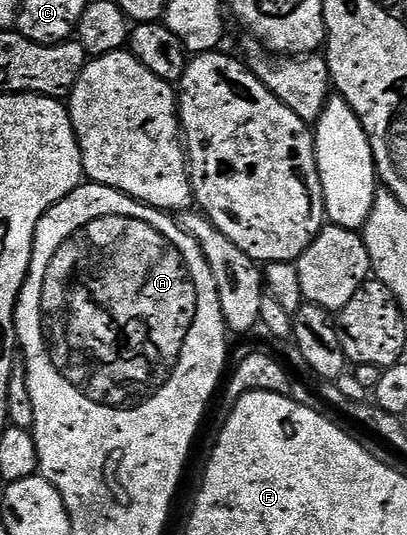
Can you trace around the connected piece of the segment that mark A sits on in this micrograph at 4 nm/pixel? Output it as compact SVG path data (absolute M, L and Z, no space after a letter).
M150 214L139 219L139 215L95 215L95 219L87 219L86 225L79 223L79 231L71 231L55 251L51 251L51 259L47 259L47 267L43 267L43 284L41 284L41 301L39 303L39 335L43 335L43 351L47 354L47 363L59 379L69 381L73 385L75 395L83 395L87 403L94 407L103 407L103 411L139 411L139 407L147 407L151 399L163 395L163 387L175 380L175 371L179 371L179 363L183 363L183 347L187 347L187 339L191 339L191 327L195 327L195 319L199 319L199 283L195 283L195 271L191 271L191 263L187 263L187 255L183 255L183 247L178 234L173 230L166 231Z

